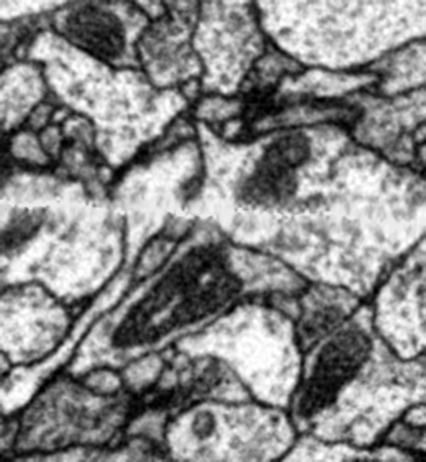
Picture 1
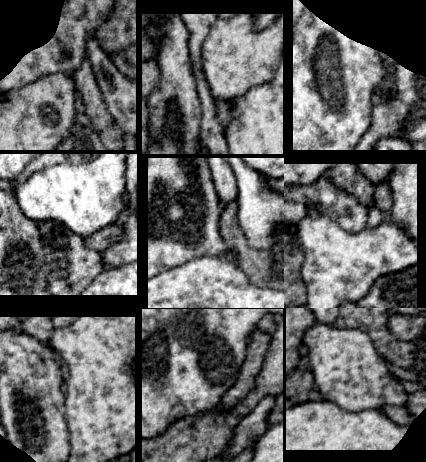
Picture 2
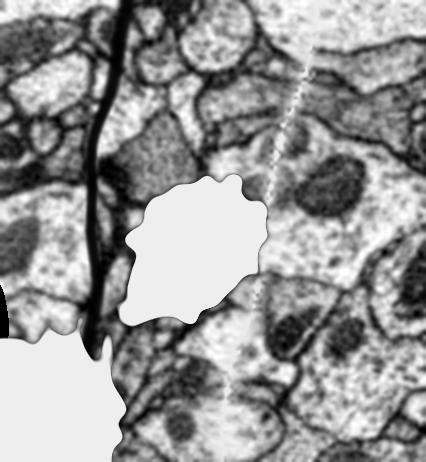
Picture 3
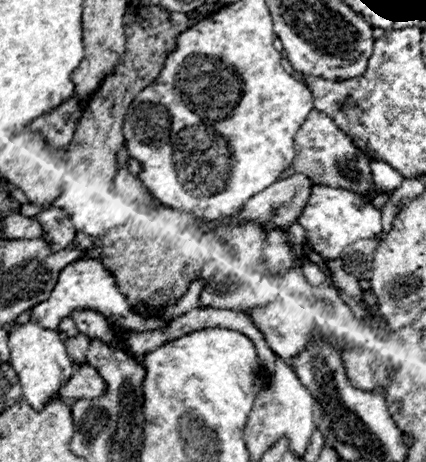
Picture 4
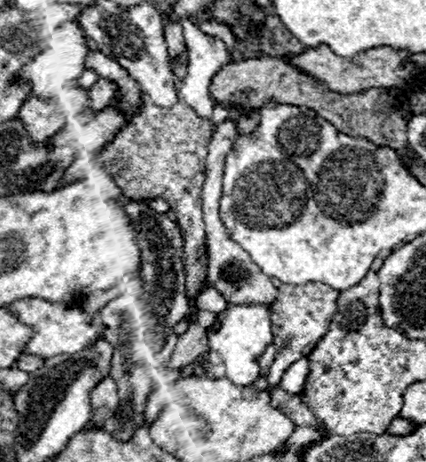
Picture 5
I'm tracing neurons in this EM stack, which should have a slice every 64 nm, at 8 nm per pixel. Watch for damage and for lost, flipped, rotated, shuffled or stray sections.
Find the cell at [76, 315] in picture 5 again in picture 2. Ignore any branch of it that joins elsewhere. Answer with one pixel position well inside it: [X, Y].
[234, 58]

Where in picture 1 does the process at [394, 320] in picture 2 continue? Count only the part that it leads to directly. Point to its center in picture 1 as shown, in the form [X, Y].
[150, 3]

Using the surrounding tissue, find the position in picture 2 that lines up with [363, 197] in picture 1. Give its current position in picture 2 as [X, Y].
[129, 401]

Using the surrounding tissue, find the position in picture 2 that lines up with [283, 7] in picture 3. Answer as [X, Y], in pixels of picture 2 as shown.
[333, 438]

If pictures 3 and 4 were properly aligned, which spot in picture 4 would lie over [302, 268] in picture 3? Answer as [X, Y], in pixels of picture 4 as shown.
[284, 137]

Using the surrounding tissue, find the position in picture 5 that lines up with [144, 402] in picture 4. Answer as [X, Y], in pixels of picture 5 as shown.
[30, 189]

